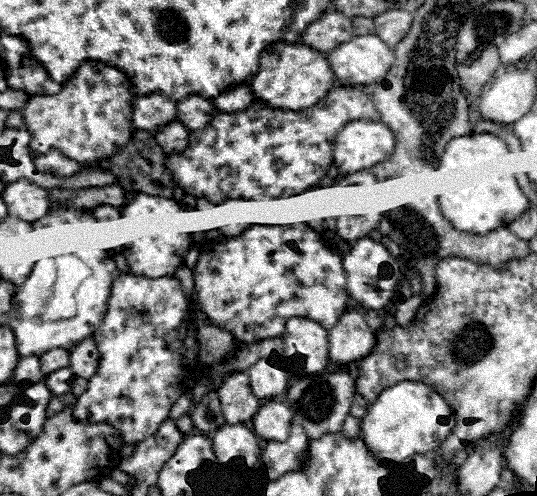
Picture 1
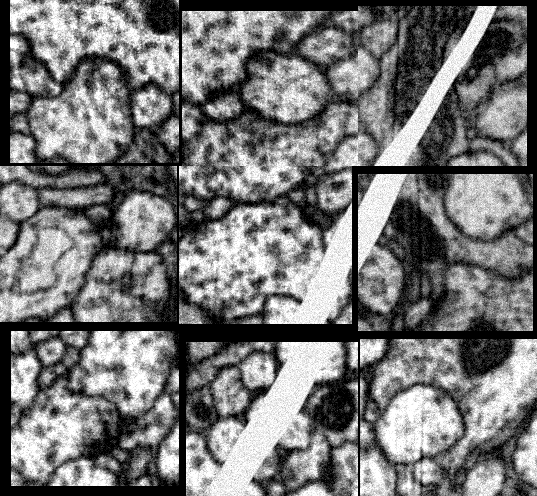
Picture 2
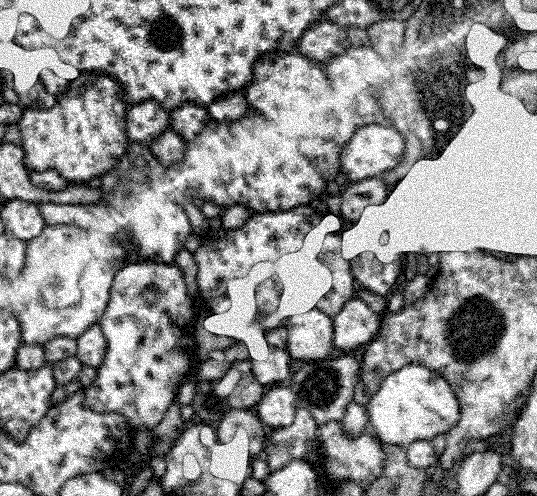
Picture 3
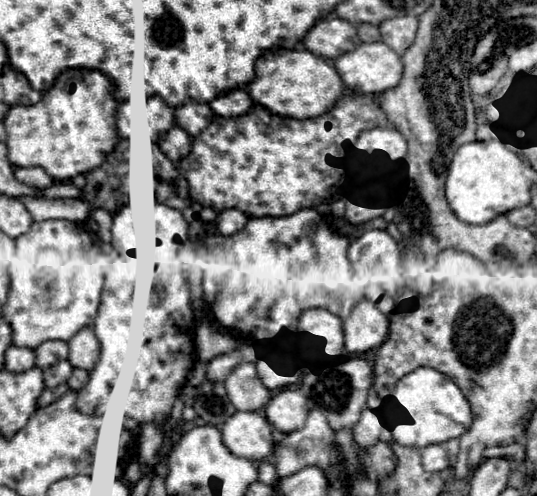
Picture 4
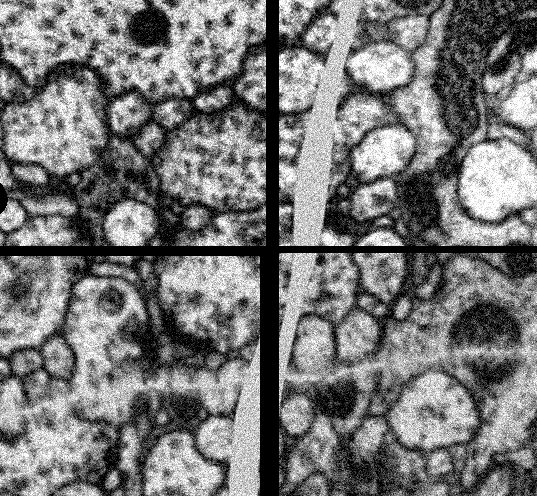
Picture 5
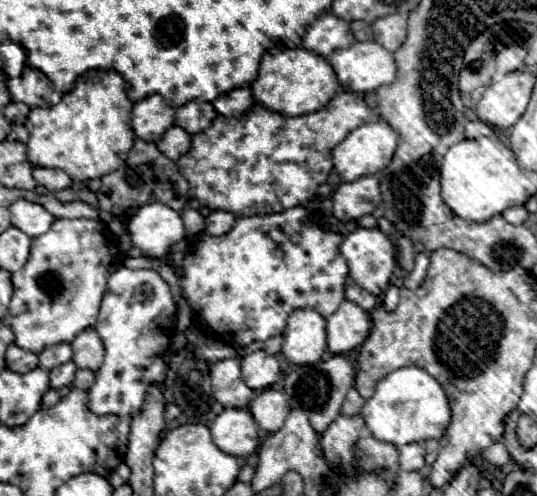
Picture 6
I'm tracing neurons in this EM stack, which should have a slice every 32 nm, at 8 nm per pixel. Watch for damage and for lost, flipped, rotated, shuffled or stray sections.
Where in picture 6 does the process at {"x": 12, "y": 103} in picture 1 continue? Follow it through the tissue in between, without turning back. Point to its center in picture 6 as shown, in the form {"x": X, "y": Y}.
{"x": 17, "y": 112}

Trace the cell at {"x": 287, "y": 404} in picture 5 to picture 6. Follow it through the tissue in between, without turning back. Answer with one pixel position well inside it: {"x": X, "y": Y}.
{"x": 271, "y": 408}

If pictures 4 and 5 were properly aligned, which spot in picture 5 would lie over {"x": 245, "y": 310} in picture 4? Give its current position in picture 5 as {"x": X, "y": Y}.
{"x": 206, "y": 317}

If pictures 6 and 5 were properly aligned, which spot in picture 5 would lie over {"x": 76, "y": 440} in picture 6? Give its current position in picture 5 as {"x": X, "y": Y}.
{"x": 71, "y": 447}

